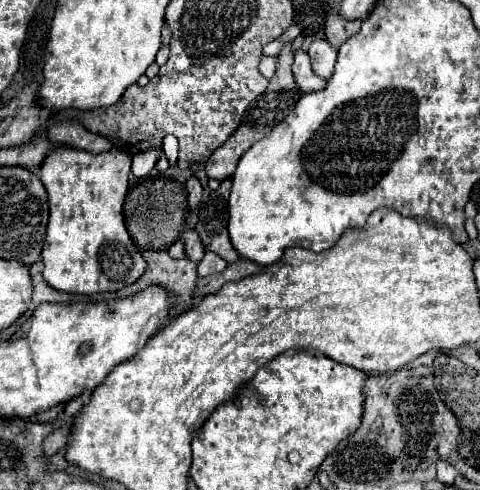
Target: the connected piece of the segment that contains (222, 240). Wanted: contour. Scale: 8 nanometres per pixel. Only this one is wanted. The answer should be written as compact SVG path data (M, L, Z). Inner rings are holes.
M232 178L220 182L220 188L210 192L208 200L204 200L198 208L198 224L196 232L206 250L216 252L226 262L236 262L238 252L230 244L228 236L228 196L230 196Z

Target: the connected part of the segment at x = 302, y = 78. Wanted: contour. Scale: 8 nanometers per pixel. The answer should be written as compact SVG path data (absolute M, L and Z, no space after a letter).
M298 50L294 54L294 64L292 64L292 74L294 74L294 80L298 84L298 88L306 94L306 92L314 92L314 90L320 90L324 88L326 80L316 76L314 70L312 70L312 64L310 64L310 56L304 52L304 50Z

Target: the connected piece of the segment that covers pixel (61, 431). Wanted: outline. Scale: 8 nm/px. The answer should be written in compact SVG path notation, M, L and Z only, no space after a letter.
M68 424L54 430L50 436L46 436L46 440L44 440L44 456L48 458L48 456L56 454L58 450L62 450L66 446L66 440L68 440Z

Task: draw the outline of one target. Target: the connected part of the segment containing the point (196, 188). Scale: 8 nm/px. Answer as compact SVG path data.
M190 178L186 182L186 190L188 190L188 204L190 204L190 210L196 210L198 208L198 202L202 198L202 186L198 182L198 178Z

